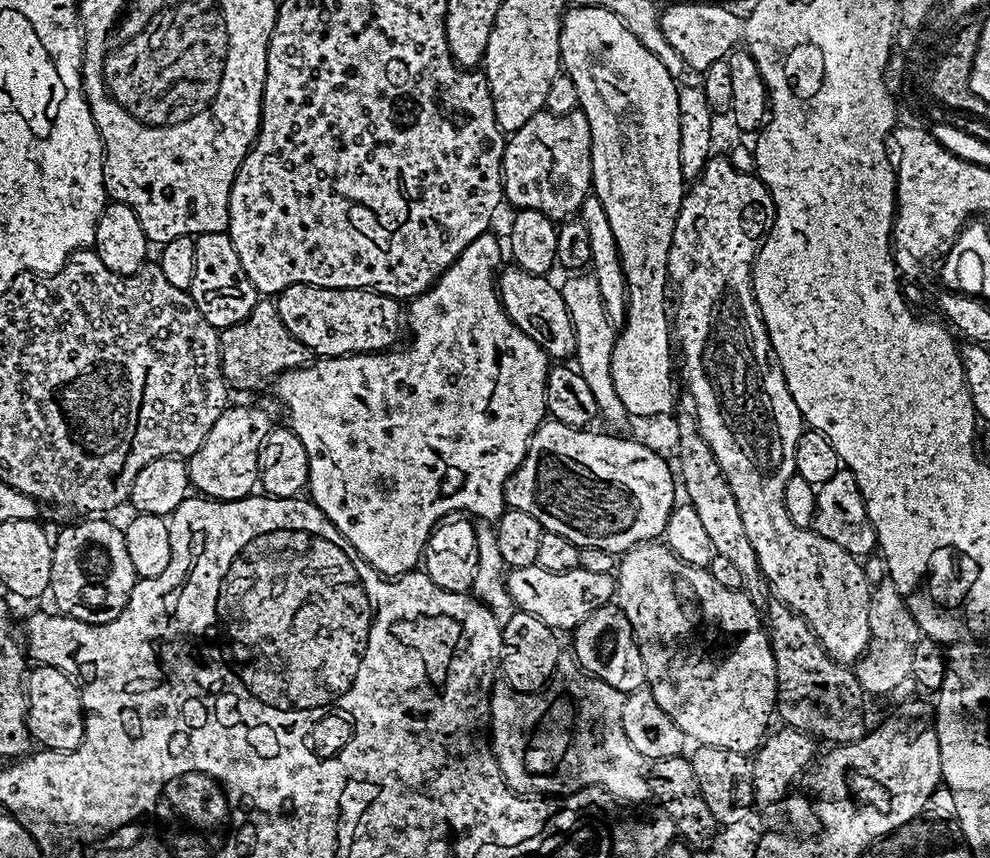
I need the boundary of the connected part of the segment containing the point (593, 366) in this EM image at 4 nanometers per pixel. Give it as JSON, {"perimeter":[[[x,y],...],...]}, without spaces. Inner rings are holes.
{"perimeter":[[[572,274],[567,278],[569,280],[565,284],[559,285],[559,290],[574,330],[574,367],[582,374],[582,378],[586,378],[586,386],[590,386],[590,394],[594,394],[596,410],[602,420],[604,416],[608,424],[629,423],[628,411],[626,406],[622,406],[622,398],[618,398],[618,390],[614,390],[614,378],[610,374],[610,362],[618,332],[608,321],[606,306],[602,306],[602,294],[598,291],[598,282],[590,274]]]}

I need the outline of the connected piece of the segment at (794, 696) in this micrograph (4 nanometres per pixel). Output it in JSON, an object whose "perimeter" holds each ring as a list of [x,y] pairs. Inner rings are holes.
{"perimeter":[[[769,599],[768,616],[766,612],[766,631],[768,641],[772,643],[774,666],[776,667],[776,707],[775,715],[784,719],[783,723],[790,728],[805,732],[817,741],[829,740],[829,745],[853,744],[861,740],[866,731],[864,725],[864,700],[866,693],[861,688],[855,671],[851,667],[831,660],[824,647],[817,640],[814,630],[801,616],[787,608],[781,600]]]}

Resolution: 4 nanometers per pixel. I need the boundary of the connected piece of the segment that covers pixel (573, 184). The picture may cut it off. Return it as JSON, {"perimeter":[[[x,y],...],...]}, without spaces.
{"perimeter":[[[547,110],[536,112],[534,118],[526,122],[526,126],[507,137],[500,173],[504,176],[503,199],[507,203],[509,200],[514,206],[513,209],[538,210],[554,222],[564,222],[575,217],[584,199],[593,191],[590,122],[579,110],[561,116]]]}

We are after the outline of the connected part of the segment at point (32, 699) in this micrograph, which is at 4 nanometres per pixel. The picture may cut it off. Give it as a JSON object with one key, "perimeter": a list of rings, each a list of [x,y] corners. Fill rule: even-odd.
{"perimeter":[[[36,666],[27,673],[26,695],[28,697],[28,735],[37,745],[53,752],[72,752],[84,737],[84,707],[80,705],[80,692],[76,684],[62,670]]]}

